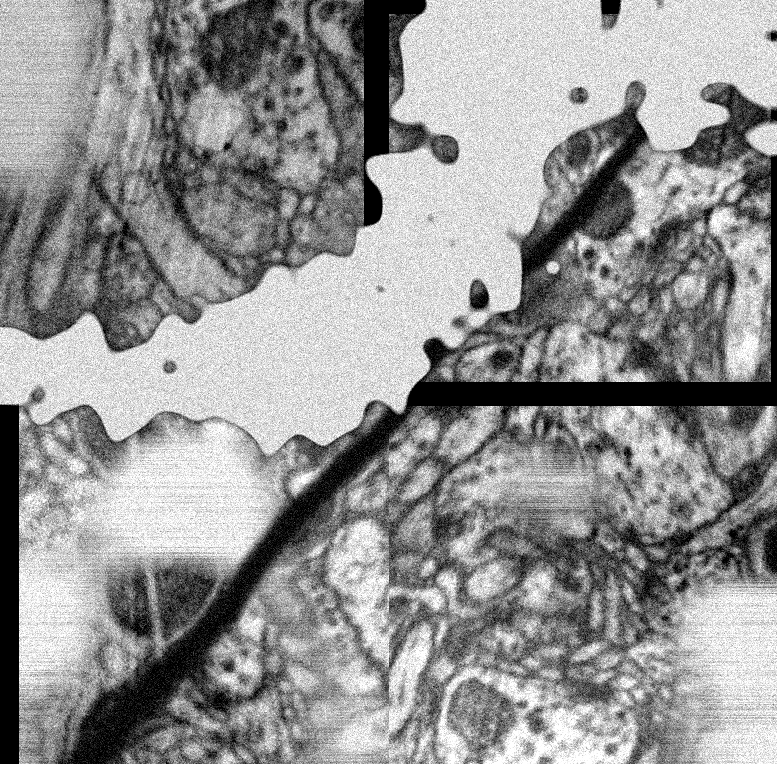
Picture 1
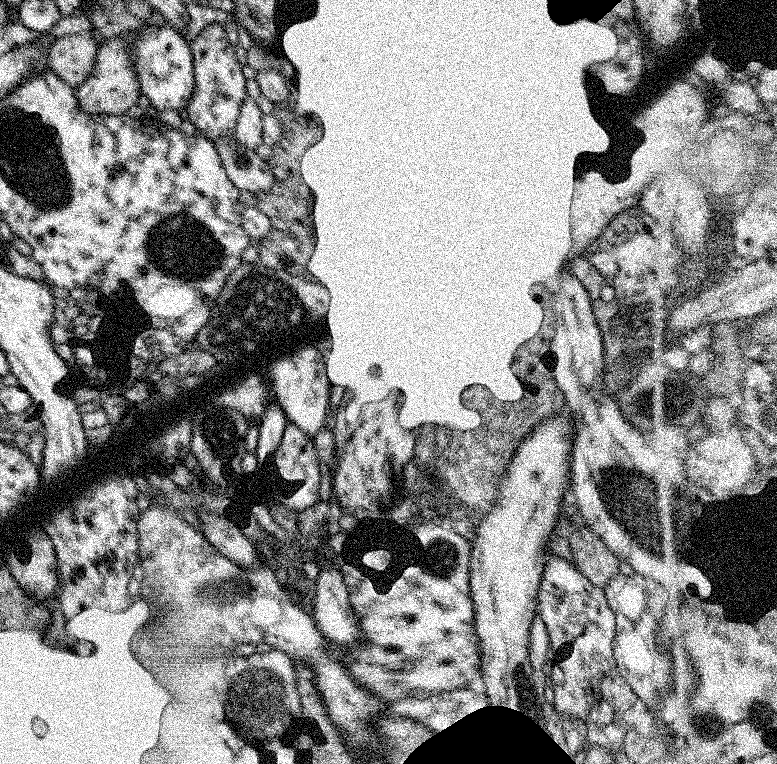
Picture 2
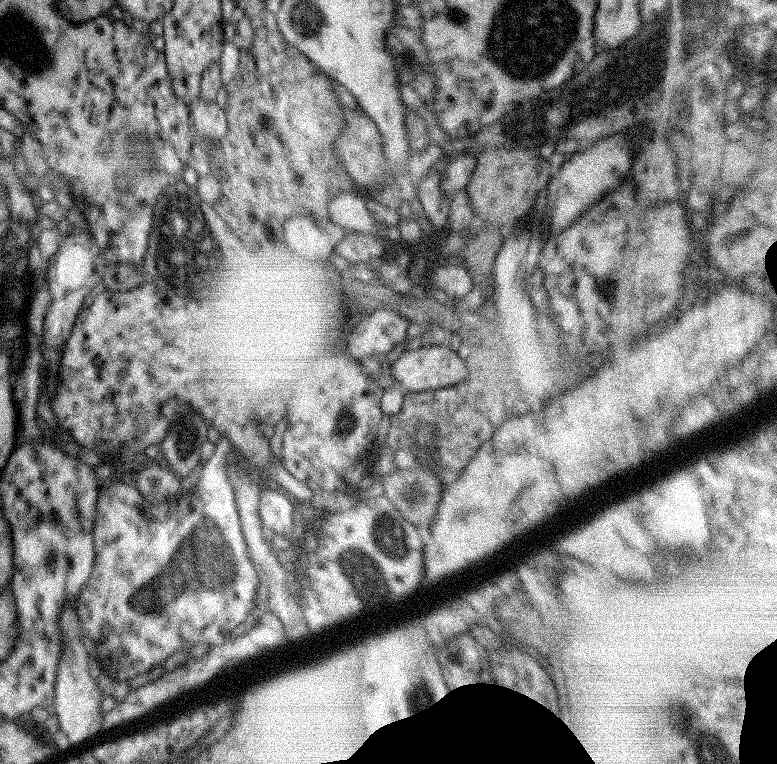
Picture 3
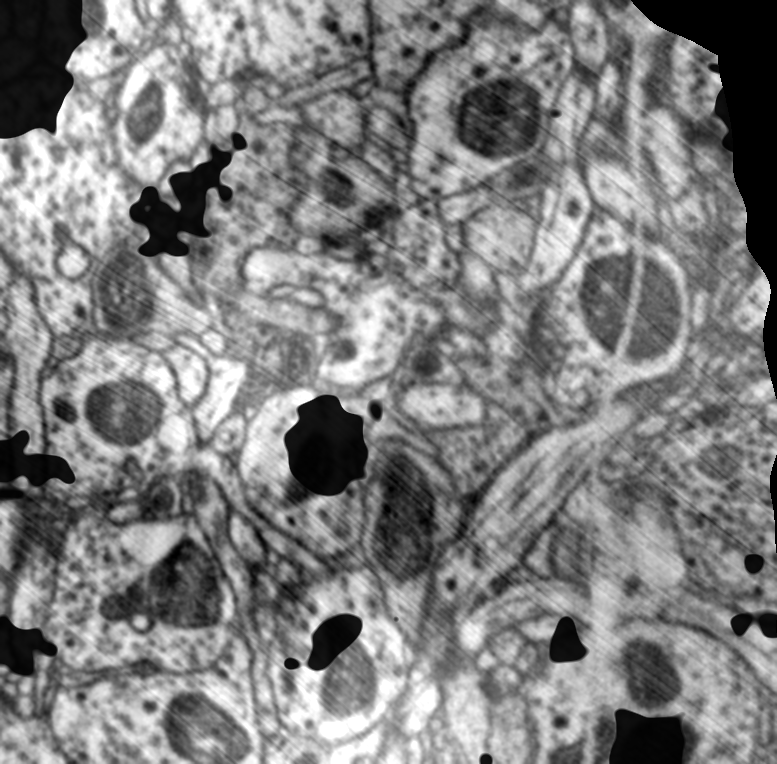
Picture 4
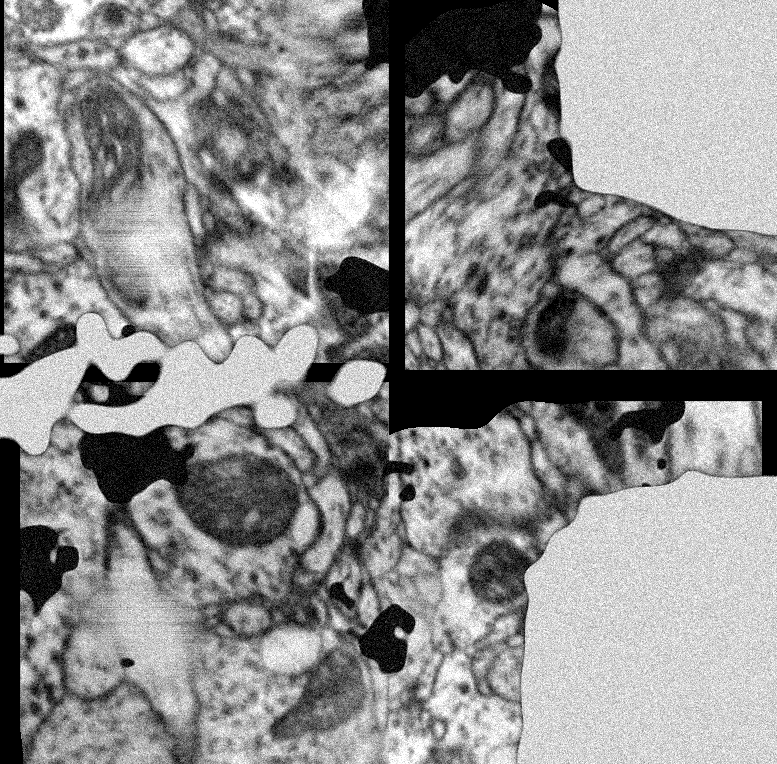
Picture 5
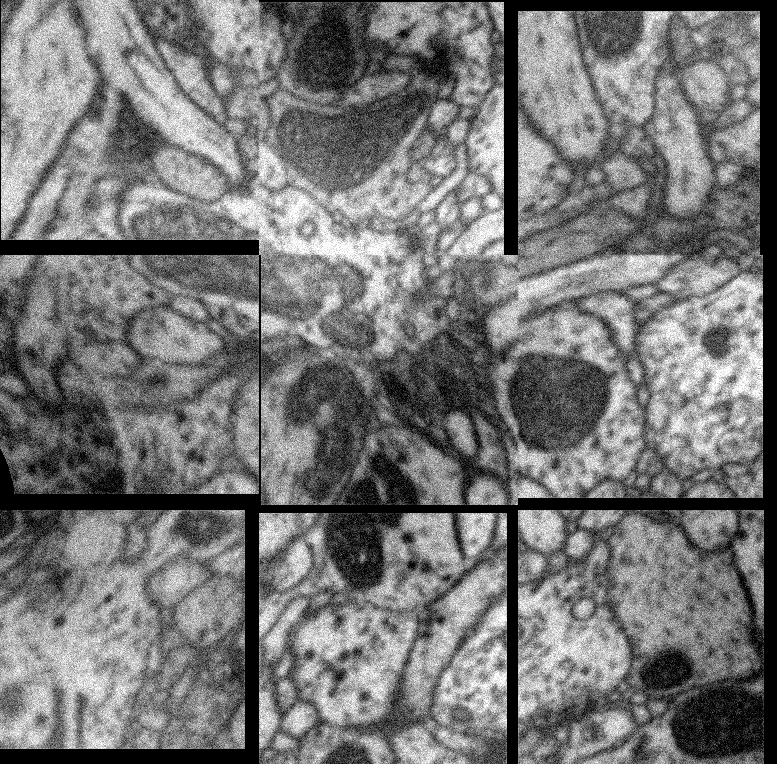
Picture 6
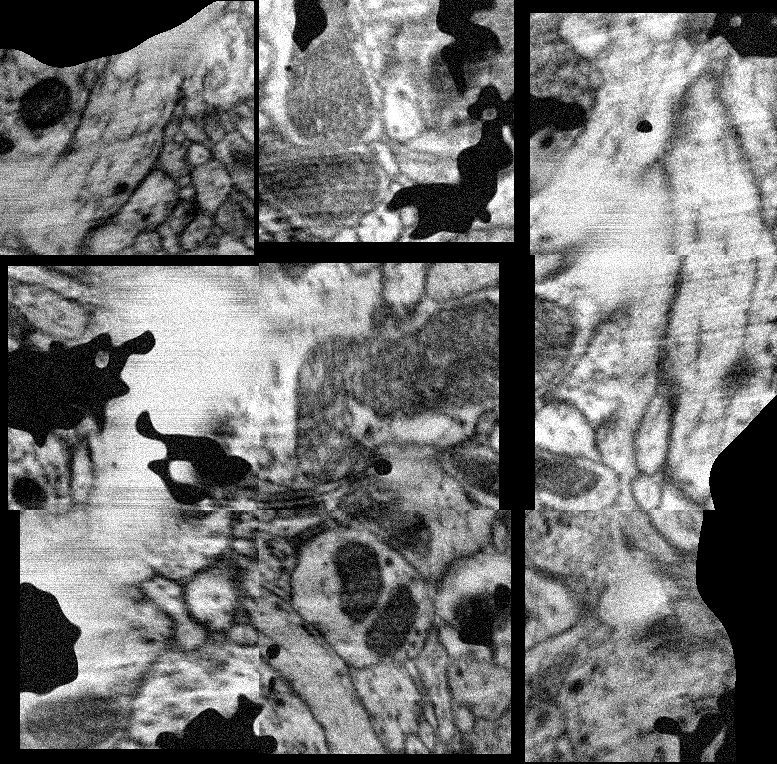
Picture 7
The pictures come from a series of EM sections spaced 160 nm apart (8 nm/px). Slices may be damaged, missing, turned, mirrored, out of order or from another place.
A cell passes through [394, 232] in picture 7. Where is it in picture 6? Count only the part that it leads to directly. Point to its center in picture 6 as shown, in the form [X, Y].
[262, 165]

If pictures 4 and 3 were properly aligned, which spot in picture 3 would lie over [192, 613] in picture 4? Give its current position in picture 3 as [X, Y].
[223, 582]

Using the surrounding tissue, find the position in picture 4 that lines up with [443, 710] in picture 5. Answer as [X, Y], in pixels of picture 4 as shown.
[407, 256]

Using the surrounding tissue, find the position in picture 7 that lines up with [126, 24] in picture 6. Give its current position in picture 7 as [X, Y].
[613, 113]

